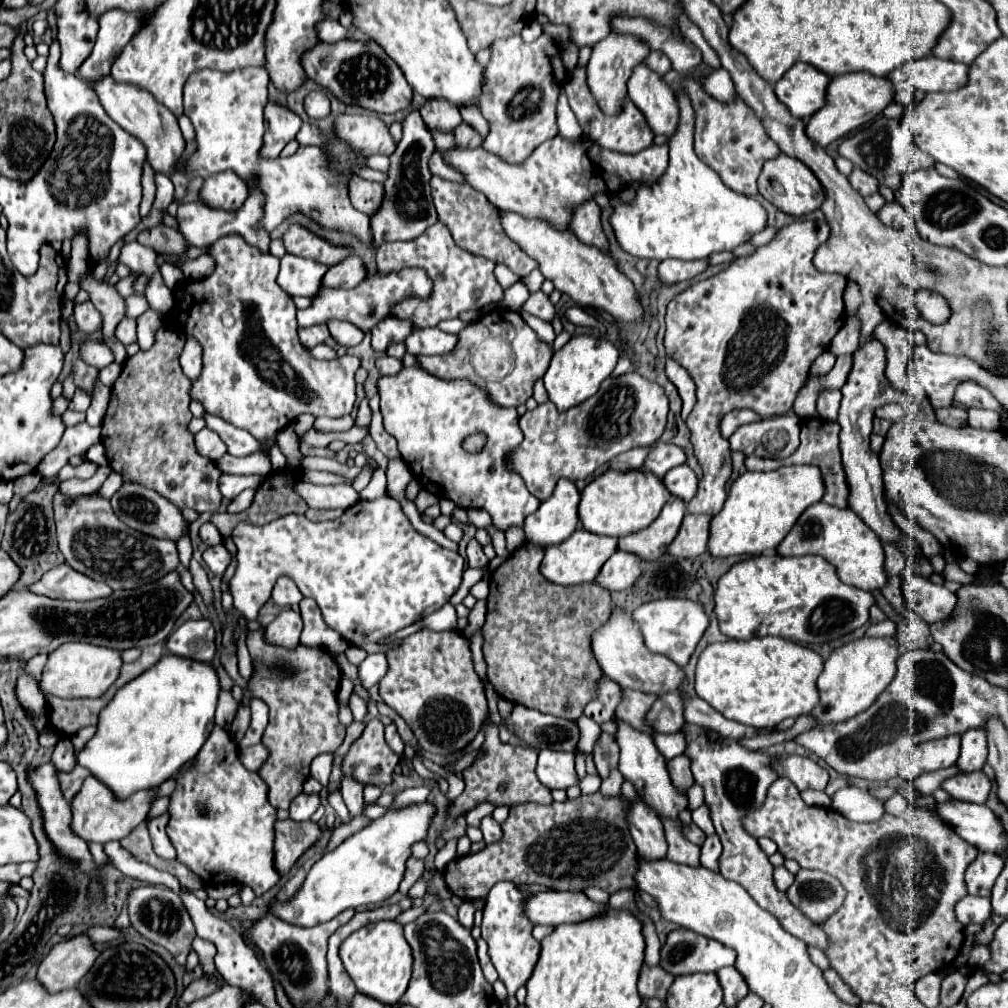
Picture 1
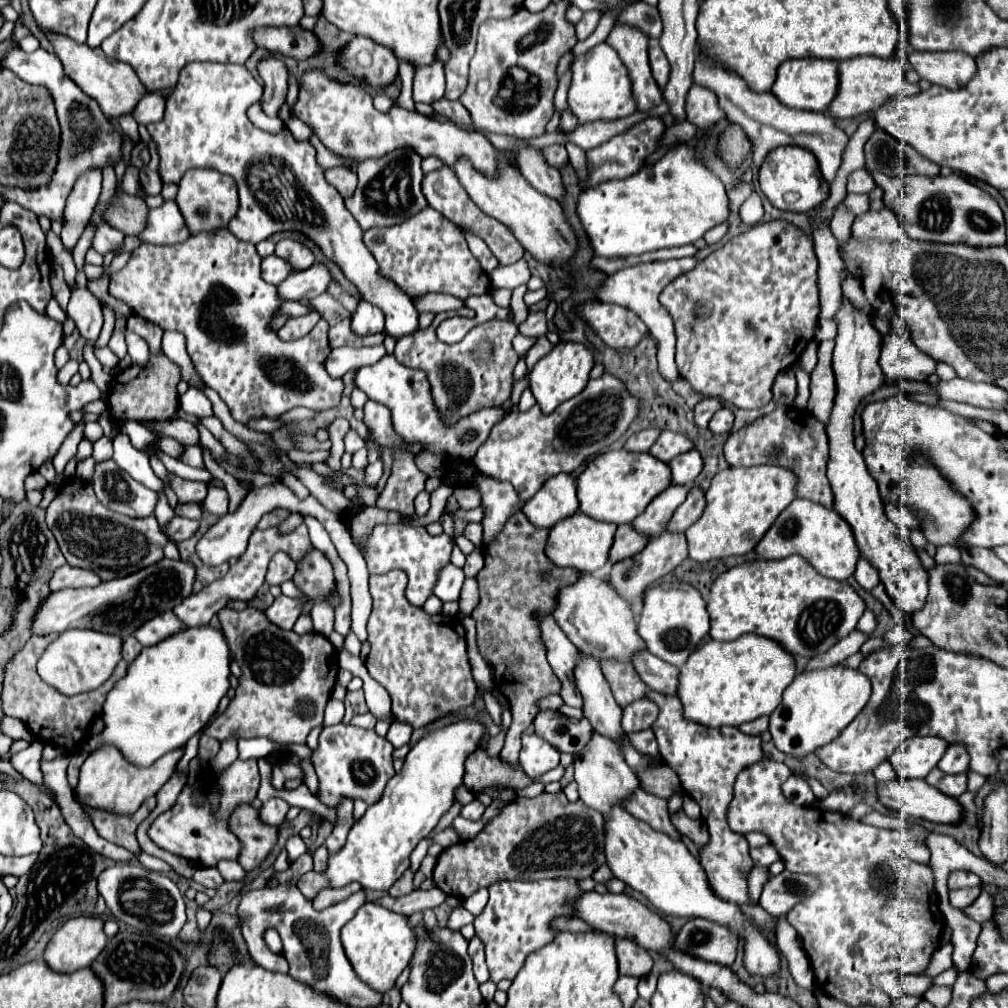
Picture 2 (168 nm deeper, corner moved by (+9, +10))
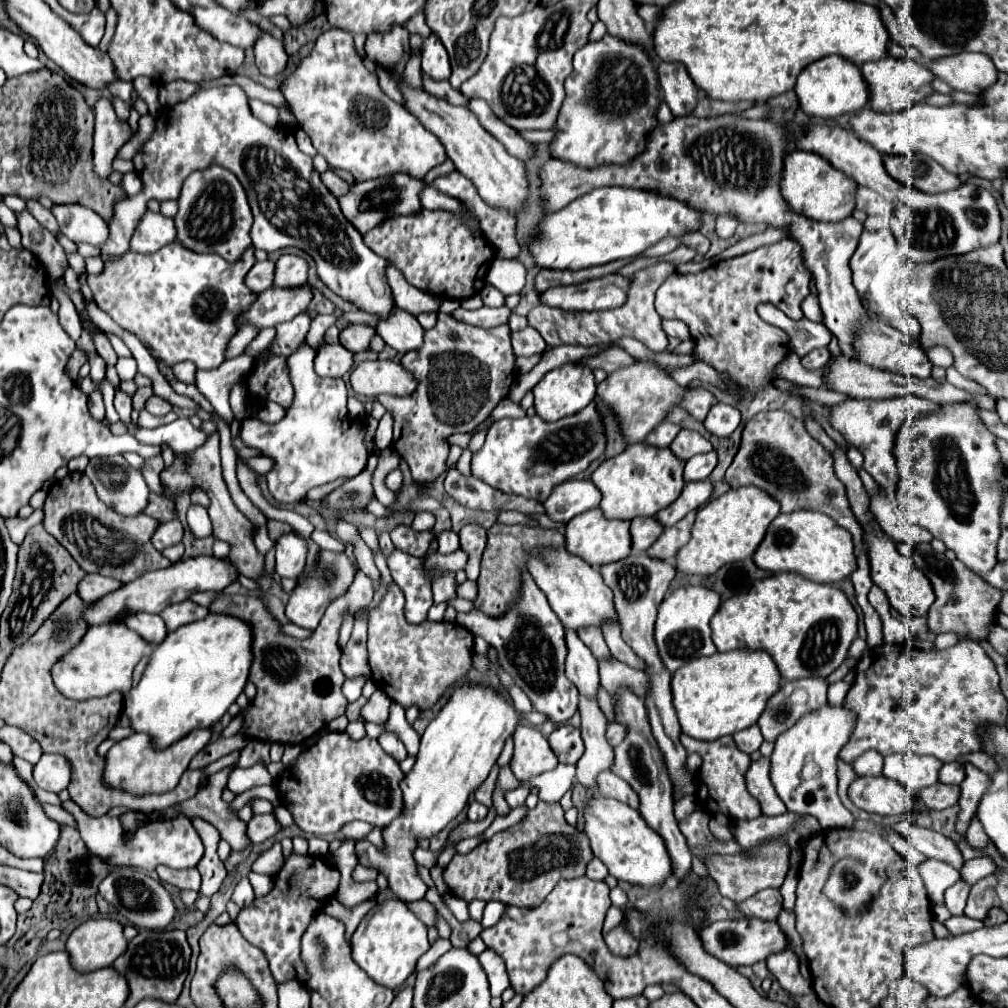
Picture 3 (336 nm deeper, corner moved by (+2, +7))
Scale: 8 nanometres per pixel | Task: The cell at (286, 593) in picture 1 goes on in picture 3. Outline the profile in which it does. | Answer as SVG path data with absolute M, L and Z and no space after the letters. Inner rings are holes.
M291 531L275 543L275 555L277 555L275 571L281 577L297 579L307 563L307 541L299 537L295 531Z

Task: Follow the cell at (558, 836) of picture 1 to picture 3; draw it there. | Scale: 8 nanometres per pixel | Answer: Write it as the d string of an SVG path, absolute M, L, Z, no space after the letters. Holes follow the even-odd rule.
M543 803L527 813L527 817L493 835L477 849L455 855L443 877L455 897L483 901L501 901L515 907L537 907L561 879L577 879L585 875L585 865L593 857L589 839L577 827L569 827L563 819L559 803Z

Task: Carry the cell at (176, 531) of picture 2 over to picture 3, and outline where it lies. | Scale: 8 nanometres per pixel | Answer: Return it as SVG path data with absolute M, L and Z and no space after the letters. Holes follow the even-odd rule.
M173 519L173 521L161 523L161 525L157 527L155 535L151 537L151 543L155 545L157 551L163 551L165 547L179 543L181 539L183 539L183 527L181 527L181 523L179 523L177 519Z

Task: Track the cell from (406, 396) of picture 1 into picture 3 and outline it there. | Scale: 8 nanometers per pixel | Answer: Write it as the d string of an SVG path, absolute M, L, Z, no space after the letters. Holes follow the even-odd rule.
M363 361L359 363L353 373L351 373L351 387L357 395L363 397L377 397L381 393L389 393L389 395L411 395L417 387L417 381L409 375L409 371L405 371L399 363L395 361Z

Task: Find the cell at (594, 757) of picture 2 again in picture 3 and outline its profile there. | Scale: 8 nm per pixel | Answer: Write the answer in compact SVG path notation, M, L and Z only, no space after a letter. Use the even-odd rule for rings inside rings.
M579 697L579 713L581 713L581 737L585 743L585 755L579 759L577 763L577 781L583 783L585 787L597 789L595 785L595 777L603 771L609 769L613 763L613 747L607 743L605 739L605 729L607 729L607 717L603 715L603 711L599 709L595 699L587 699L587 697Z

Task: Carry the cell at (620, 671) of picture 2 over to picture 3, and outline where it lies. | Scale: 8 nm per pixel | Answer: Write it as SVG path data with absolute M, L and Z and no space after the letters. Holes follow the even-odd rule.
M583 627L583 629L579 629L577 633L579 633L581 641L591 649L591 653L593 653L597 659L603 659L603 657L609 657L609 655L611 655L611 653L609 653L609 647L607 647L607 643L605 643L605 639L603 639L601 629L597 629L597 627Z

